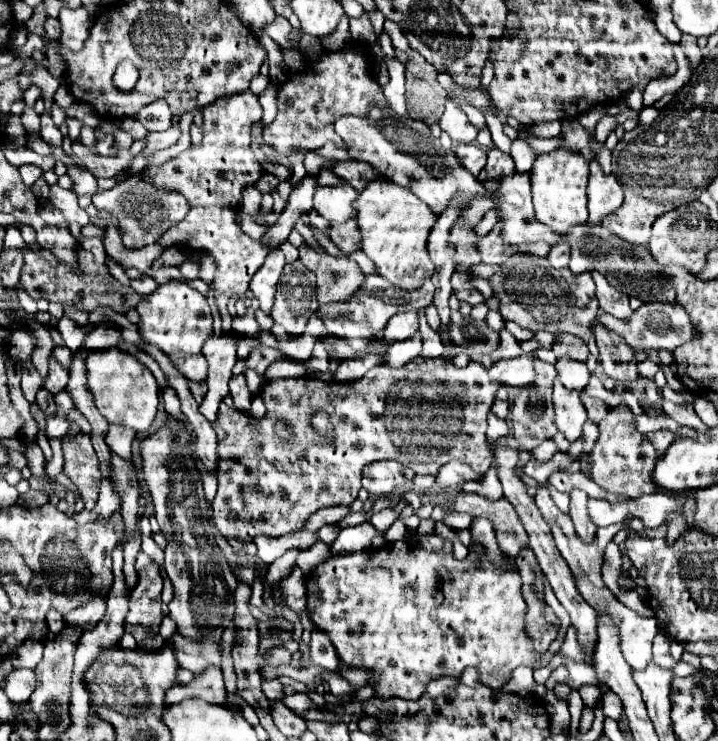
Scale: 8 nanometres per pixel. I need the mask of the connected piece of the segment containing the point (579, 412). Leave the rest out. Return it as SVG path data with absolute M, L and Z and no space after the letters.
M556 378L552 402L554 402L554 410L556 410L558 430L570 442L574 442L576 438L582 436L582 426L586 422L586 410L584 410L582 402L580 402L580 392L578 390L568 390Z

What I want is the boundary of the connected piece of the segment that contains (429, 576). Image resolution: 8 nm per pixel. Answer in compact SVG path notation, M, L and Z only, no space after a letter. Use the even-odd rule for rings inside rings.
M416 534L400 542L390 542L374 550L374 554L338 554L306 576L308 612L314 628L330 636L338 661L378 672L380 684L376 694L380 698L398 696L418 700L430 680L442 676L458 678L466 666L480 670L482 684L502 688L514 668L540 668L534 640L524 626L526 602L522 598L522 578L516 566L492 564L480 544L470 546L464 564L468 564L466 570L462 570L462 564L452 556L452 544L436 534L426 538Z

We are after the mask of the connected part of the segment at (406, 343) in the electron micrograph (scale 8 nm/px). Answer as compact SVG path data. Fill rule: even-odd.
M416 332L412 338L408 340L402 340L402 342L394 342L392 348L388 348L386 352L386 362L390 366L402 366L406 362L410 362L412 358L416 358L422 350L422 336L420 332Z

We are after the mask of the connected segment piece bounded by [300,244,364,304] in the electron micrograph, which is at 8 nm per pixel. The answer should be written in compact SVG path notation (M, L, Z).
M308 244L300 246L300 260L318 276L318 300L348 300L350 292L362 284L364 274L358 264L346 258L320 256Z

